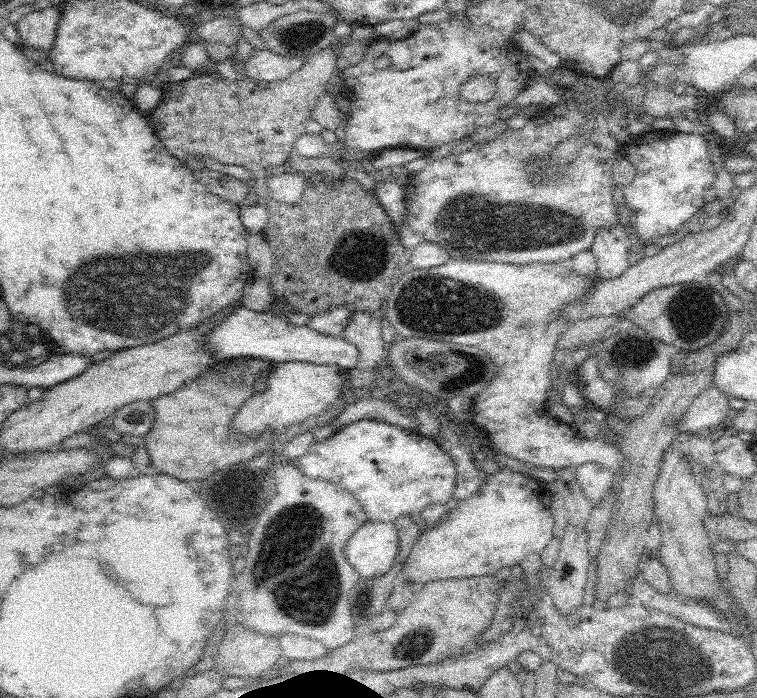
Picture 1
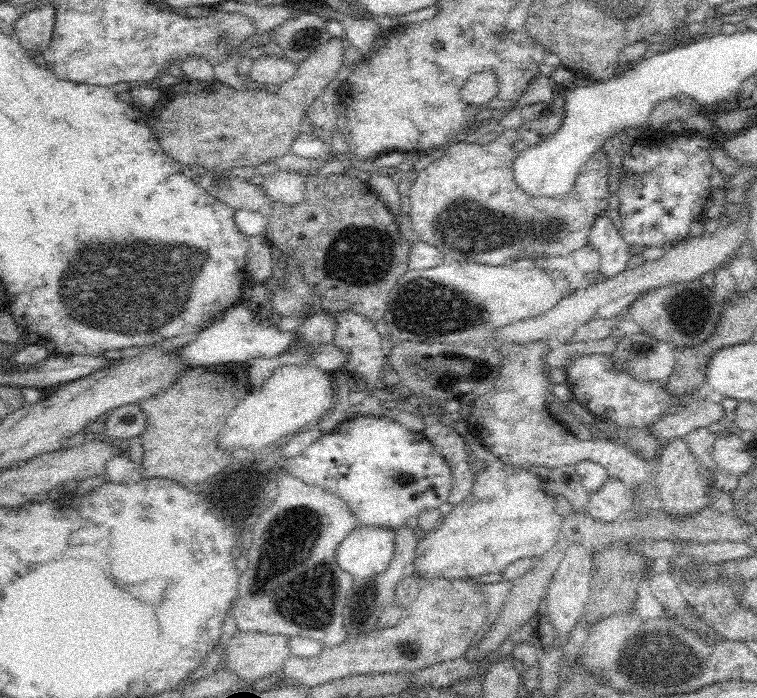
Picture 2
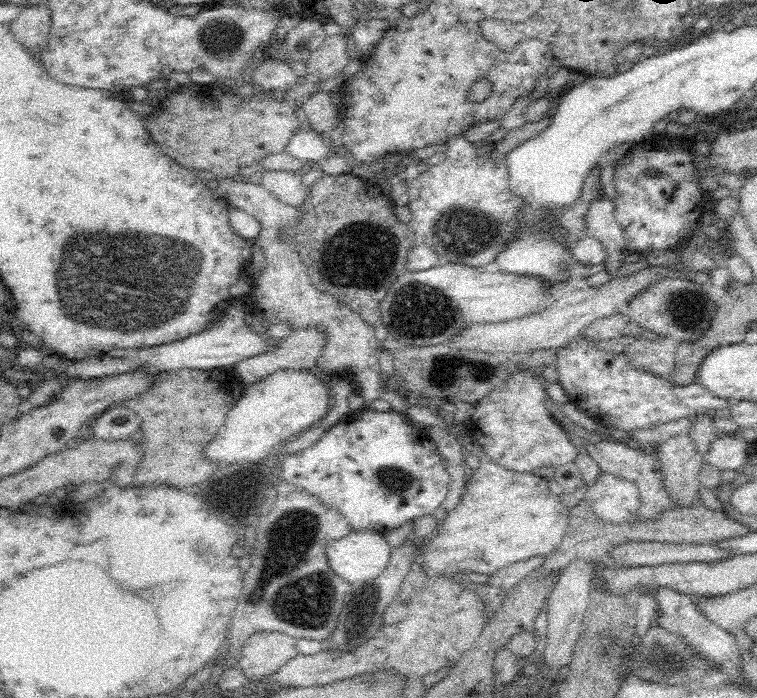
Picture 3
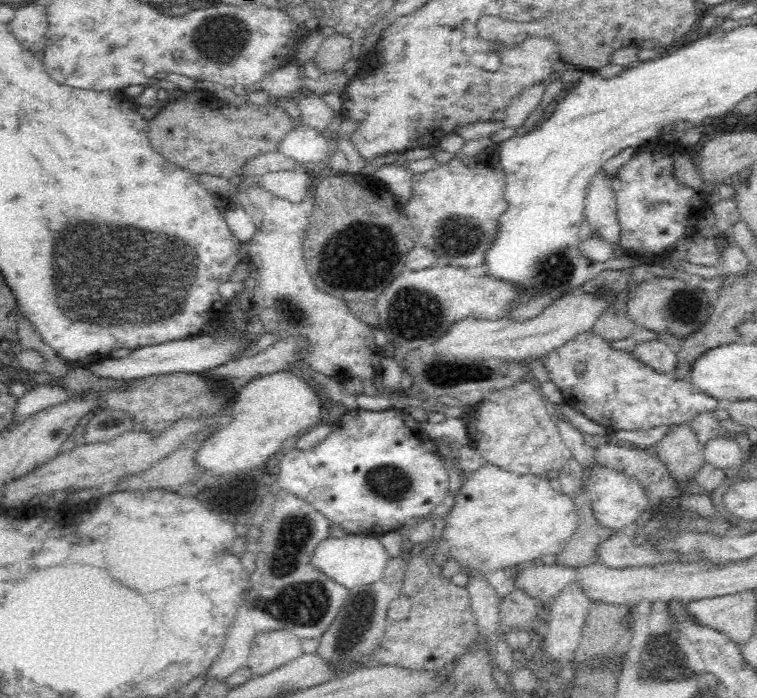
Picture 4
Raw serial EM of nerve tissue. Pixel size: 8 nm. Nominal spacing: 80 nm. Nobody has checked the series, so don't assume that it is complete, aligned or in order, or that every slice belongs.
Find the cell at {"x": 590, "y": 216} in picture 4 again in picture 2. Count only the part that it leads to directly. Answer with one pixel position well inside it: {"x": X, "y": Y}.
{"x": 605, "y": 237}

